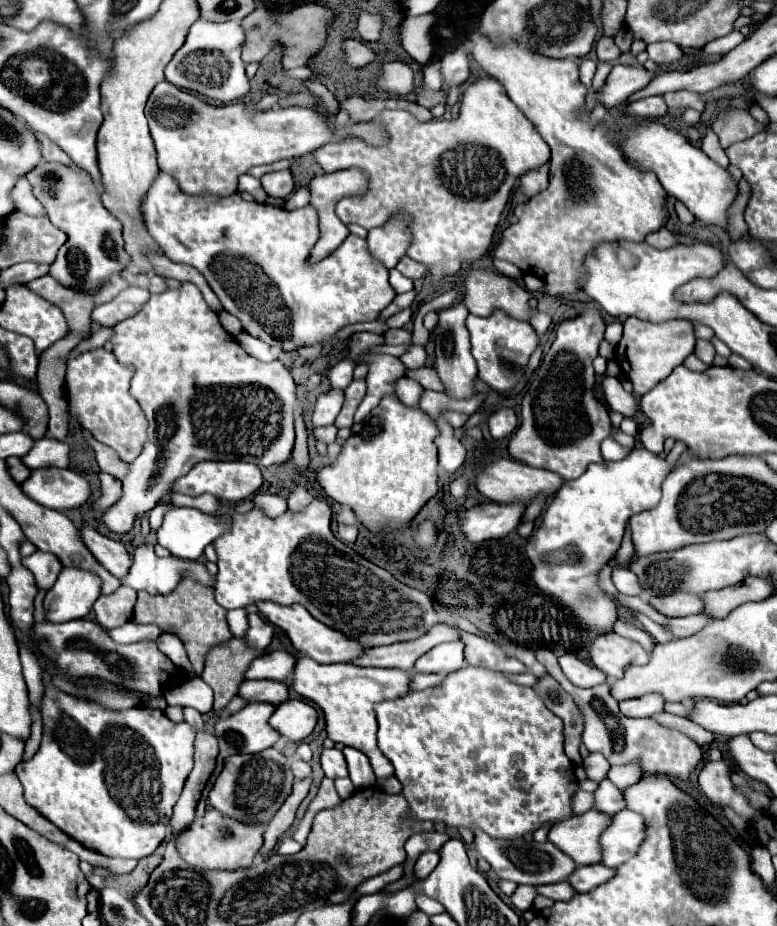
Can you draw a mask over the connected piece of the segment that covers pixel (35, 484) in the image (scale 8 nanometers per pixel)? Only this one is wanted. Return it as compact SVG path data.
M43 468L31 472L31 476L21 484L21 490L37 504L55 508L59 512L79 508L91 494L89 482L81 474L59 468Z

